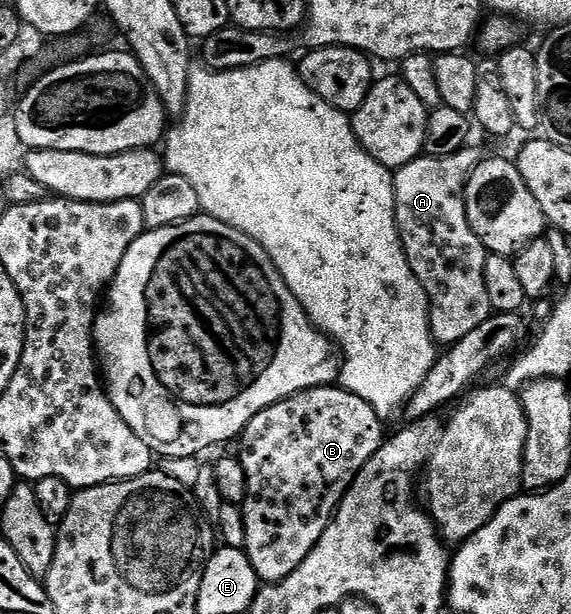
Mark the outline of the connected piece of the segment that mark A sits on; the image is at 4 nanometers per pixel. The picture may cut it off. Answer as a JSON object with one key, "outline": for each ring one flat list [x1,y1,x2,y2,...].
{"outline":[[467,145,459,153,447,157,422,157,411,161,405,167,396,168,393,177,395,189,395,209,397,210,397,228,401,234,401,244,409,258,415,277,423,285,425,297,429,300,429,331,434,340,441,345,459,342,475,325,479,325,491,314,485,289,485,260,487,252,483,241,471,229,467,221,465,204,465,186,471,173,483,158,473,145]]}

